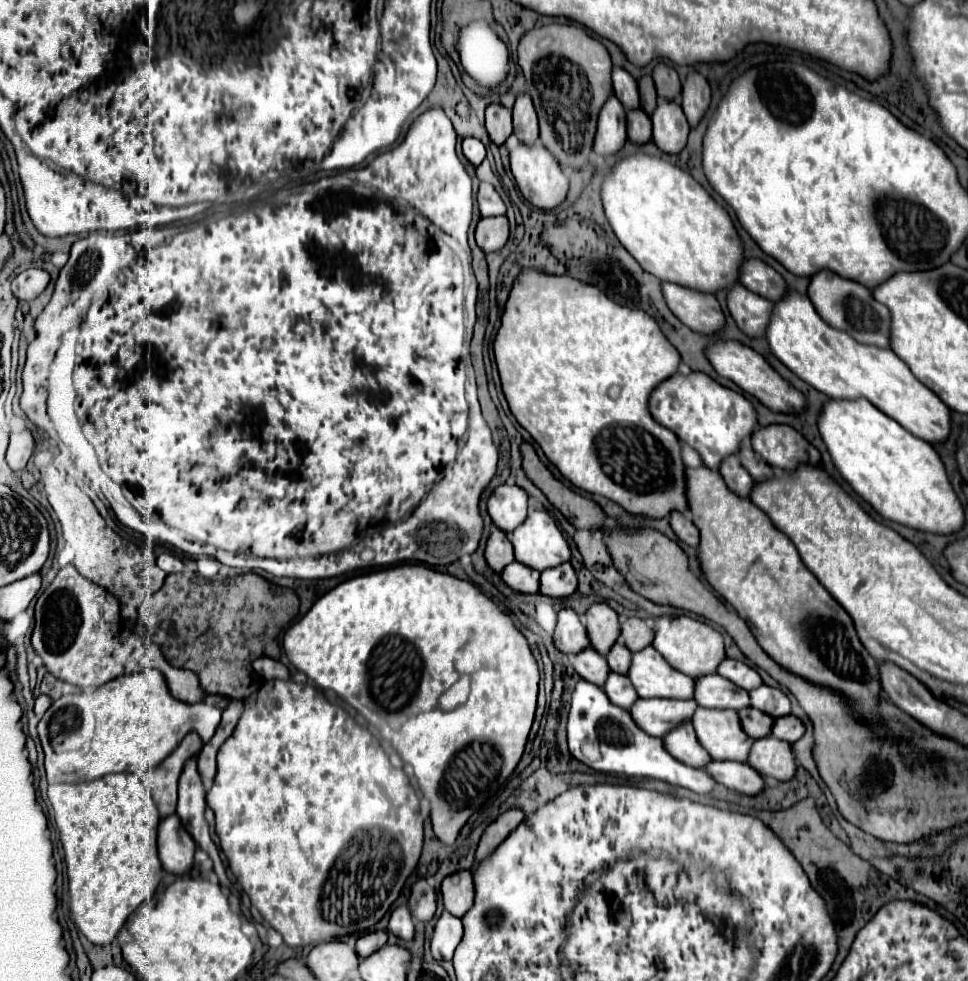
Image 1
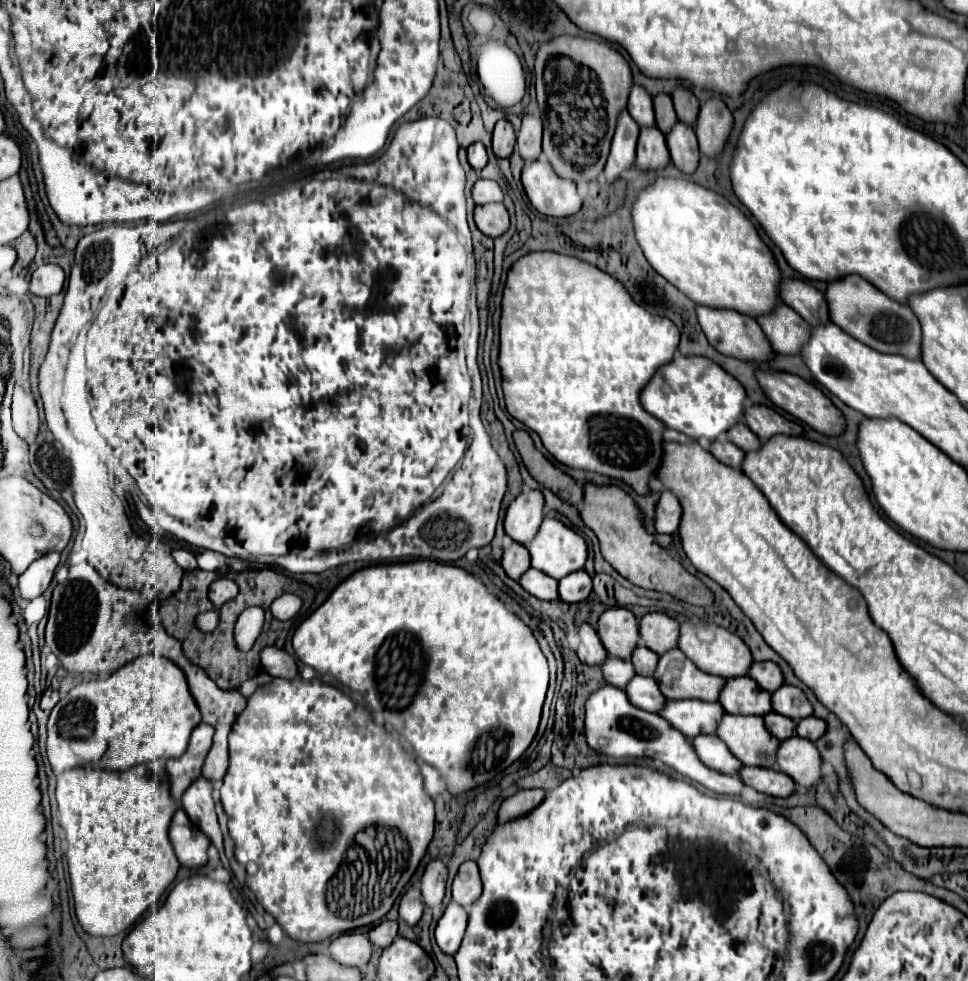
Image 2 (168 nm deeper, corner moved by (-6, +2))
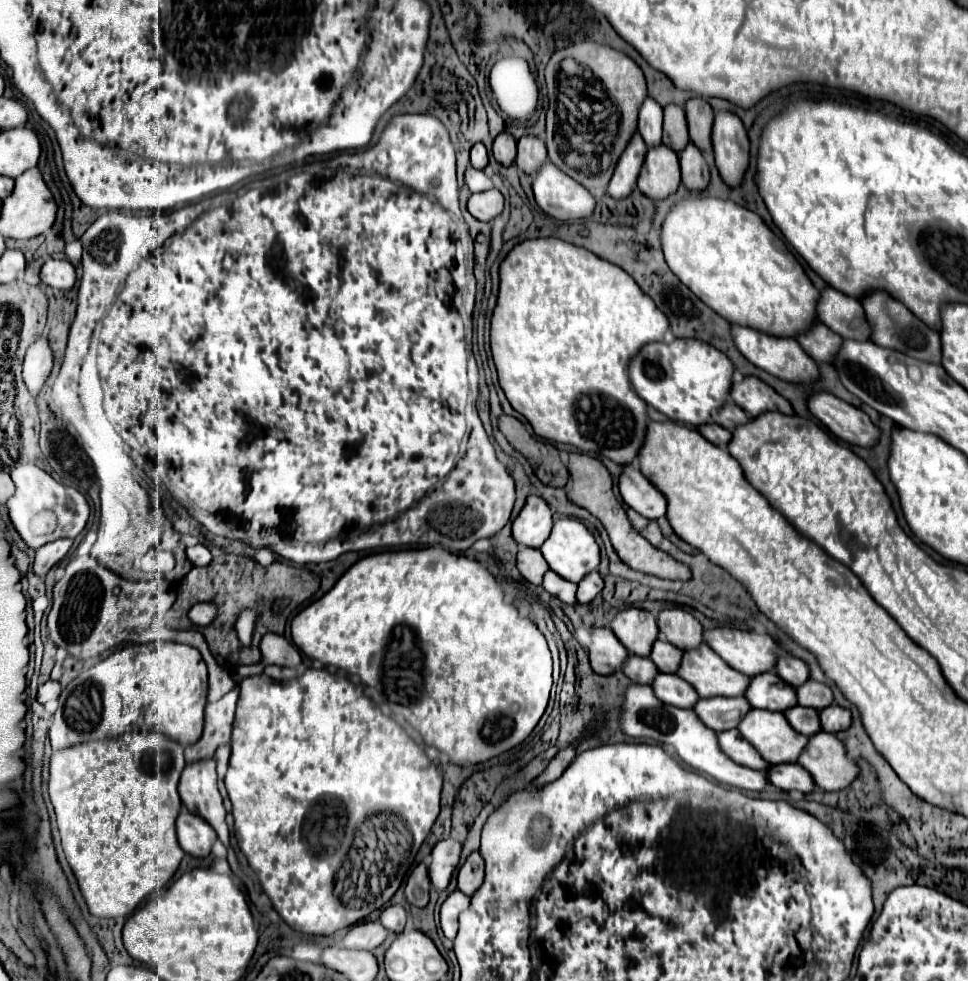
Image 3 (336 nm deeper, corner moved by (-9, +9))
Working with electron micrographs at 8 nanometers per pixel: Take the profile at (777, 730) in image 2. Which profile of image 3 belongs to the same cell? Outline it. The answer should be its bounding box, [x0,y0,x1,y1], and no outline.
[785,707,821,735]

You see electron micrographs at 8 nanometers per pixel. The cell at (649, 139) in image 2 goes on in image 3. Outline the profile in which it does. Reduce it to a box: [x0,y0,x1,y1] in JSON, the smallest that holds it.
[637,145,679,201]

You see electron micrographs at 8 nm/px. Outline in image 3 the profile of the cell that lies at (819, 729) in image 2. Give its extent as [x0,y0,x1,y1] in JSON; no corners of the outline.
[821,705,851,733]

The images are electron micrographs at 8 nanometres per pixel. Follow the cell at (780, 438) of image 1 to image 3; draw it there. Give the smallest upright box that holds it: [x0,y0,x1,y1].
[731,375,793,417]

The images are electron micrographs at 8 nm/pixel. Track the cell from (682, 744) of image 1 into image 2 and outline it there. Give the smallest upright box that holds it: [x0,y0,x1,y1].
[690,734,742,774]

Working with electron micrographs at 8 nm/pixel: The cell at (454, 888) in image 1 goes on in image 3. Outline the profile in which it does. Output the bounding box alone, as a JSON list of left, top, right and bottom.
[459,851,483,895]

